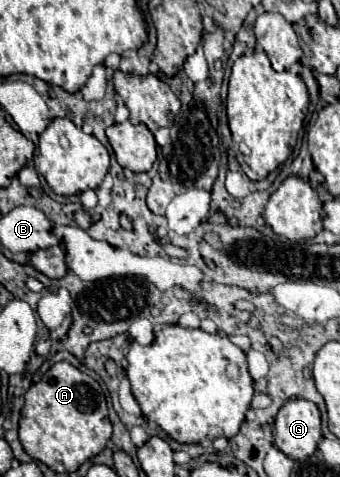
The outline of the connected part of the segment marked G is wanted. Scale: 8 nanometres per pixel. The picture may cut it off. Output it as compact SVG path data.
M286 401L274 421L274 445L290 459L306 459L316 451L320 433L320 411L312 401Z

